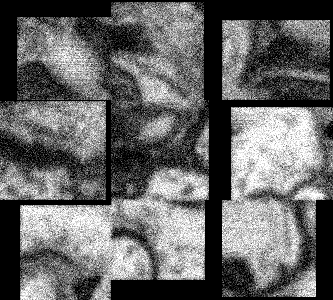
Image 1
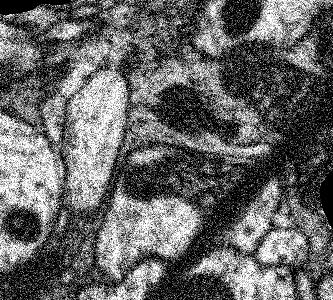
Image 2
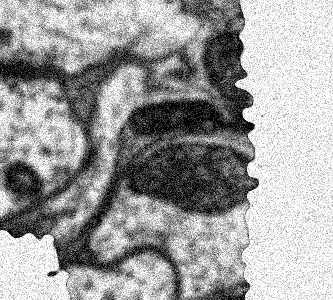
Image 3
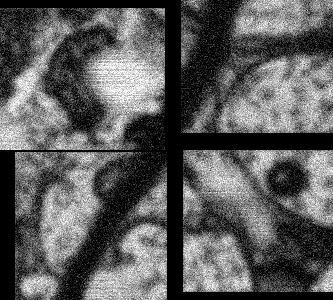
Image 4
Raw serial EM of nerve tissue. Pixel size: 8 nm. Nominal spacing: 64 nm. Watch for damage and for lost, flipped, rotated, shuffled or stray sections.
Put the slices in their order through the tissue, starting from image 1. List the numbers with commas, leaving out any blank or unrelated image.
1, 3, 4, 2

